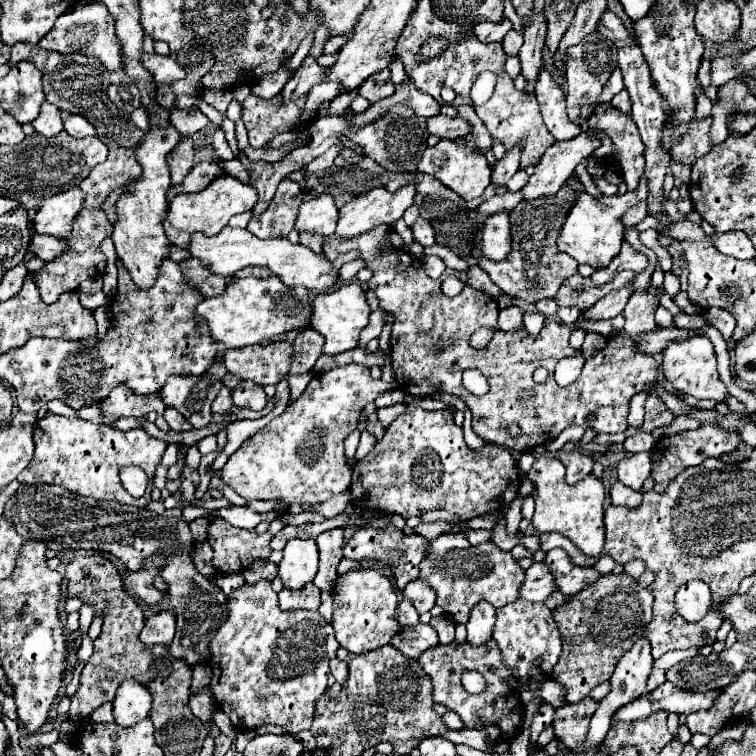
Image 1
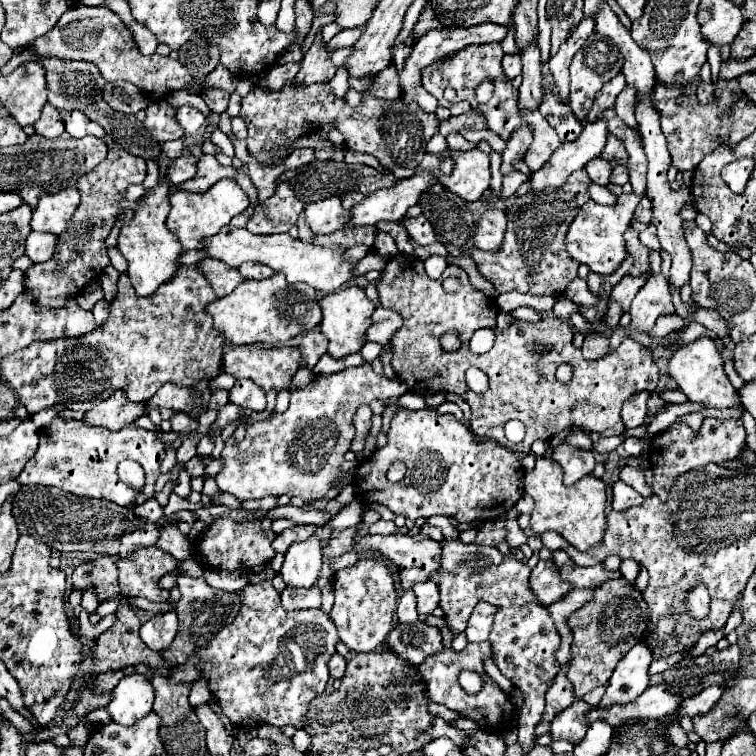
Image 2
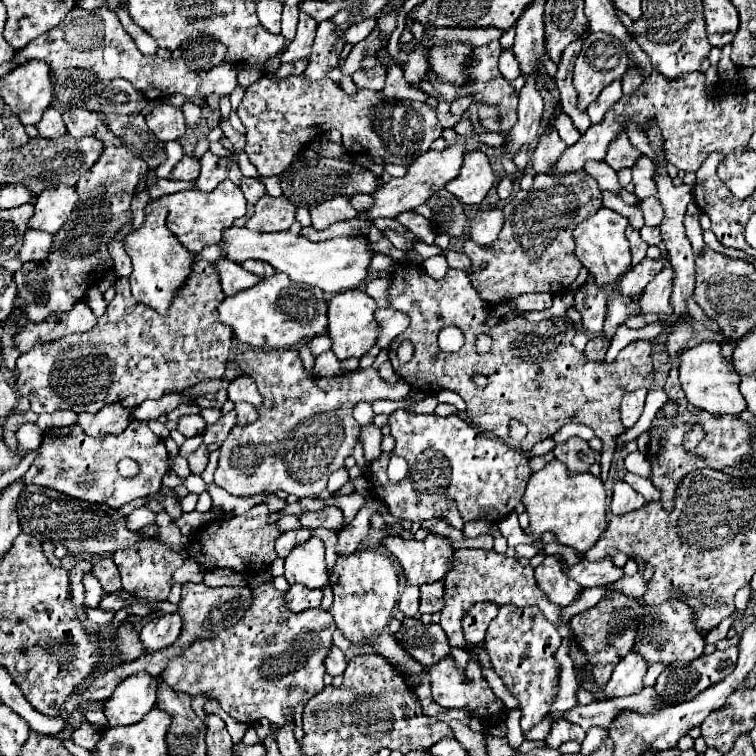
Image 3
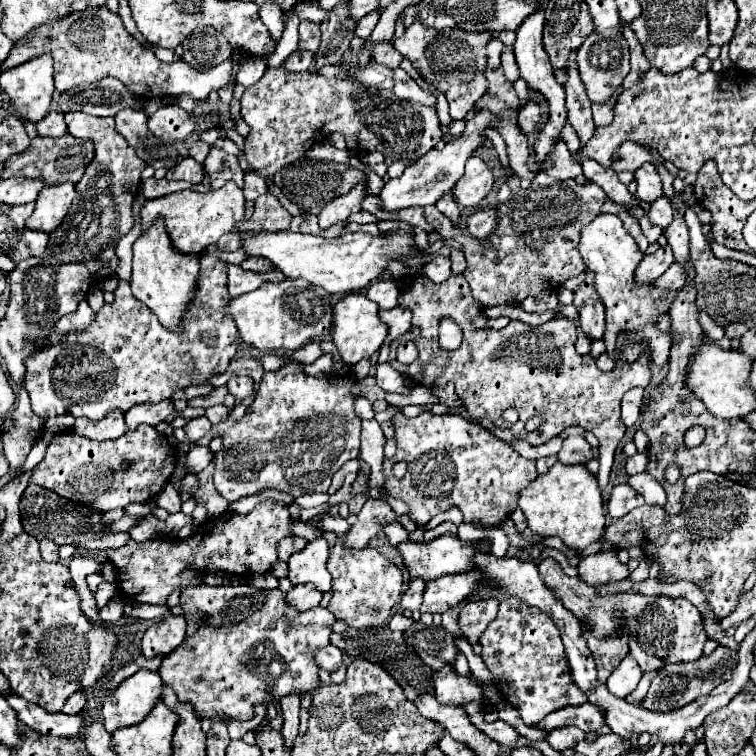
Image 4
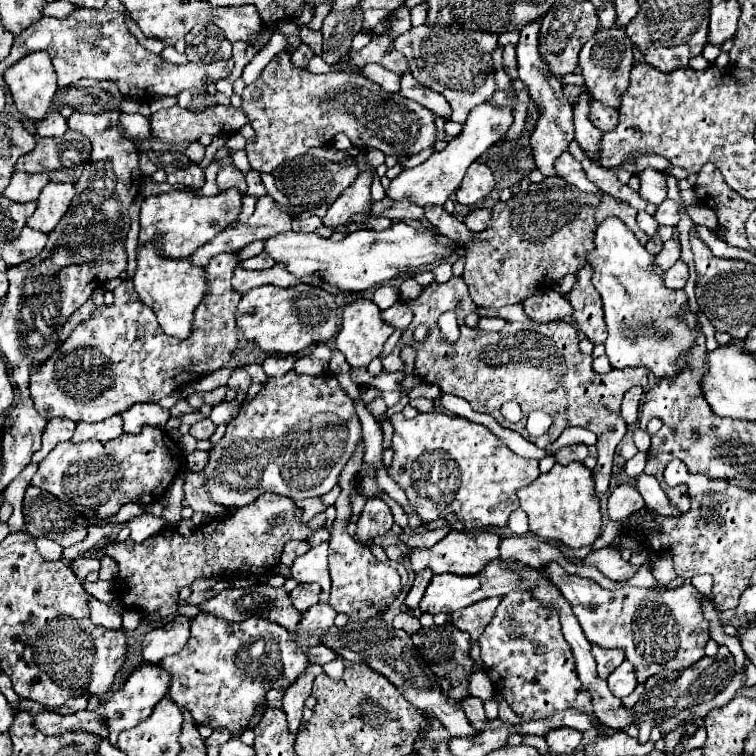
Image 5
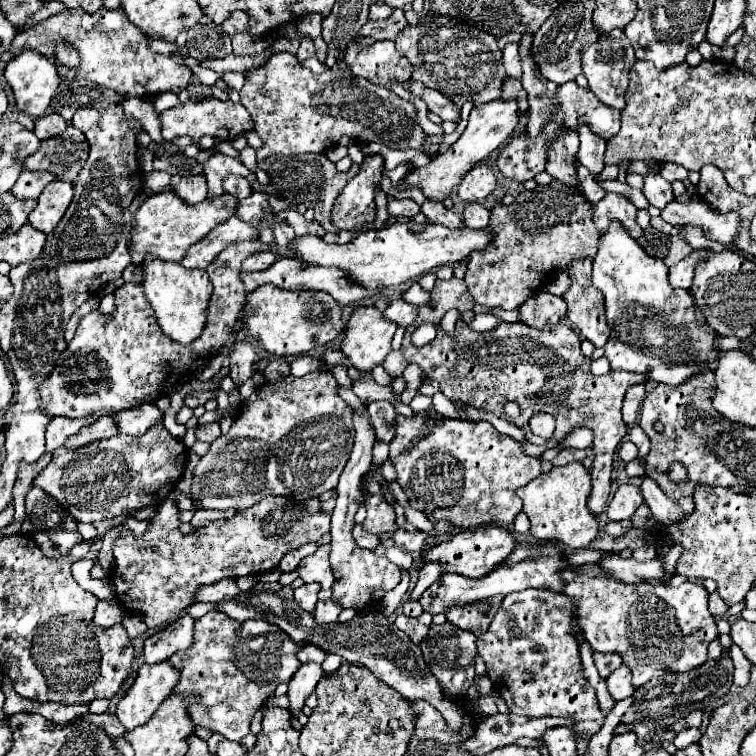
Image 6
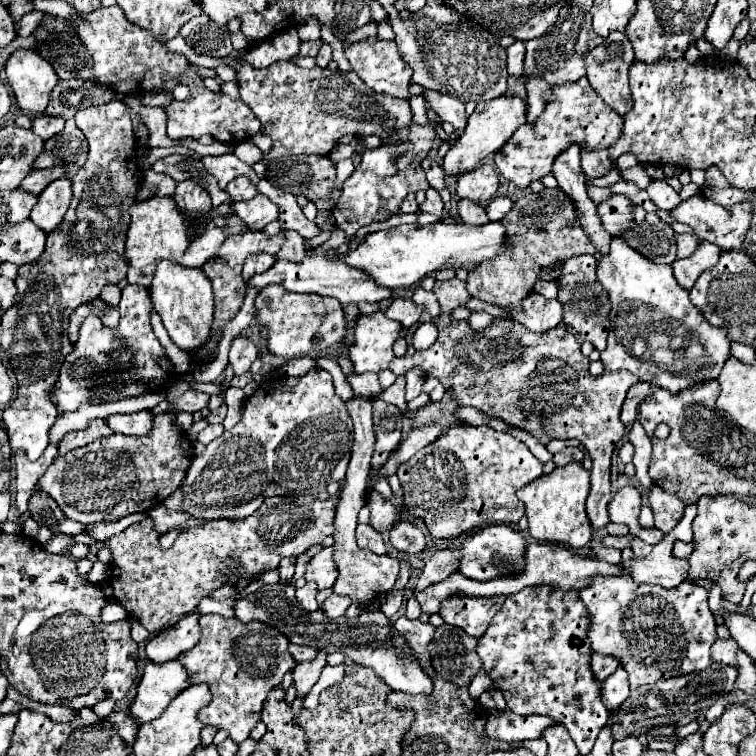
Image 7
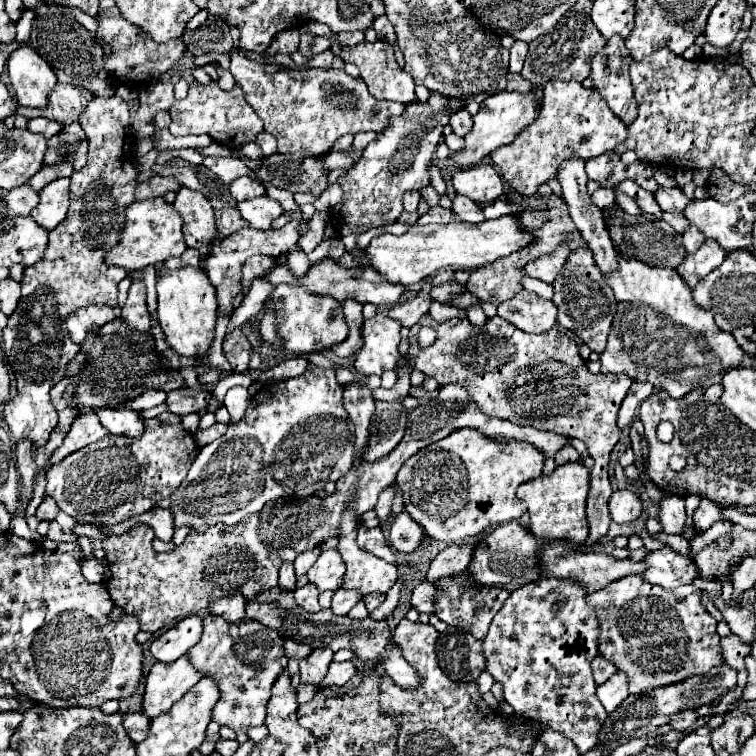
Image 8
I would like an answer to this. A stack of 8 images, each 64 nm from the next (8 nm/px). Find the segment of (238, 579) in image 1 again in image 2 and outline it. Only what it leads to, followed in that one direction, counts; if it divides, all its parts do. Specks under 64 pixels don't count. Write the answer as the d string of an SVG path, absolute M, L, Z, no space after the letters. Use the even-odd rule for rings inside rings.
M206 568L204 578L210 586L216 586L226 592L238 592L242 586L246 586L246 576L242 572L220 572Z

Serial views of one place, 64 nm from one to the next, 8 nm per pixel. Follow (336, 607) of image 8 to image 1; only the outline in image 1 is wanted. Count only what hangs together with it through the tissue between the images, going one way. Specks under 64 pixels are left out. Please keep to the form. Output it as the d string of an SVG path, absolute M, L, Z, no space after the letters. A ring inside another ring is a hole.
M260 580L258 584L244 584L240 586L238 590L234 590L232 594L228 594L228 620L220 626L220 630L216 632L216 636L212 638L210 642L210 652L212 652L212 658L210 658L210 668L212 668L212 694L214 694L214 700L216 704L220 706L220 710L224 712L230 712L230 718L236 718L238 720L238 726L242 730L256 730L260 726L280 726L284 728L288 734L298 734L302 730L308 730L312 726L312 720L314 720L314 704L316 700L324 694L324 690L328 688L326 680L328 680L328 674L330 674L330 660L336 658L336 650L338 650L338 640L334 638L334 628L318 614L318 612L312 612L312 610L296 610L296 612L286 612L278 606L278 598L276 598L276 592L272 590L270 582L266 580Z

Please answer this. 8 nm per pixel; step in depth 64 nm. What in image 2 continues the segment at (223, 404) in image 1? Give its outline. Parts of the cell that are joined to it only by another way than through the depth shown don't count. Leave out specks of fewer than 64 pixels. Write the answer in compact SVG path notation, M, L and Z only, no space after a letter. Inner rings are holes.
M216 390L212 392L212 398L210 398L210 410L222 410L226 404L228 404L228 392L226 390Z

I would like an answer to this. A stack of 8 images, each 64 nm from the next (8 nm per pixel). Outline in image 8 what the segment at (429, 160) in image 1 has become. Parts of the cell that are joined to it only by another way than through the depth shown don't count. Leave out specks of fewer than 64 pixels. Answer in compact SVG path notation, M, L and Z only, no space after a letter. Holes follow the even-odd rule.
M478 164L452 172L454 190L476 204L488 204L502 194L502 176L492 164Z

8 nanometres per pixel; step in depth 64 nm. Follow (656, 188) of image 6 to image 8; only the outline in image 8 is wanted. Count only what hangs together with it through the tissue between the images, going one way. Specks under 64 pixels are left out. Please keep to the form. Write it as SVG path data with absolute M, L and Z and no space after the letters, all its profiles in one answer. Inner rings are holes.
M660 186L654 192L654 198L664 212L680 212L684 210L684 204L690 202L680 188L664 188L664 186Z

